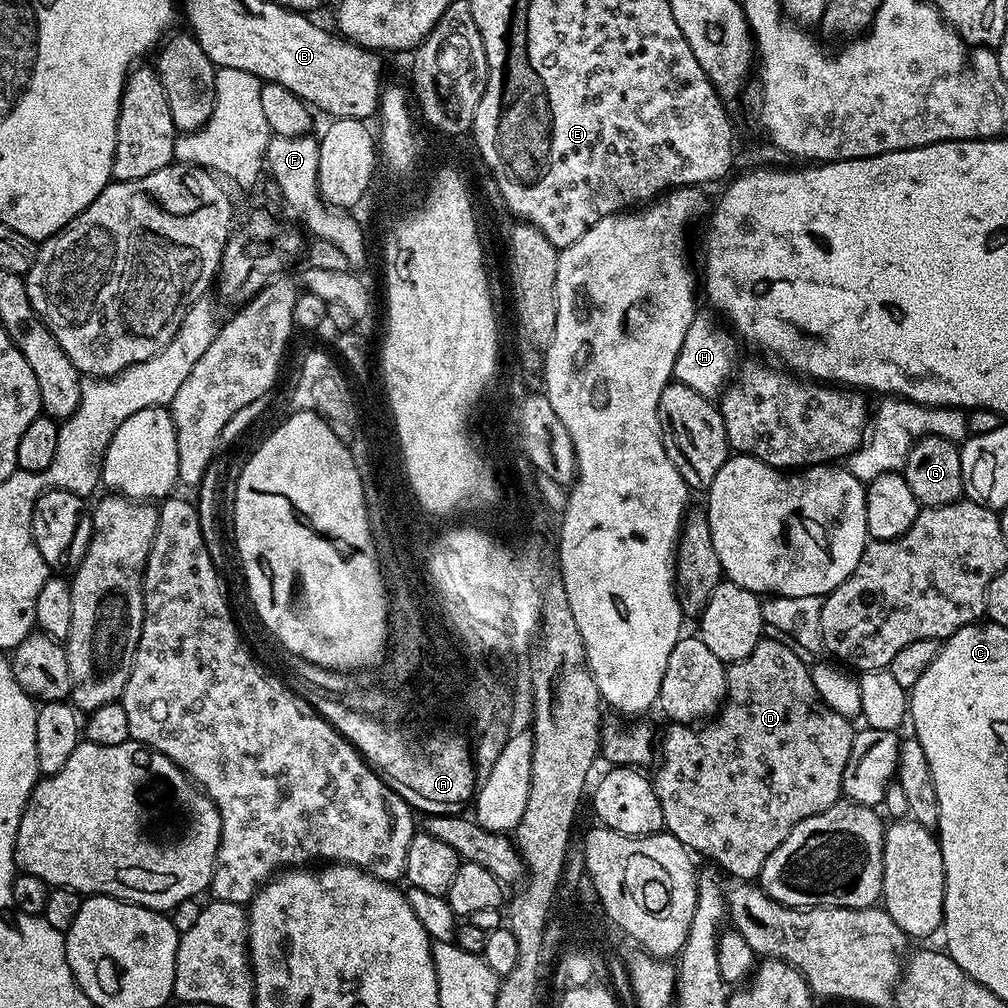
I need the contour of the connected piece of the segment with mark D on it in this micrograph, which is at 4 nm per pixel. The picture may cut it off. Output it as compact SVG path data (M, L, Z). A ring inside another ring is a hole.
M762 638L756 643L750 655L727 665L728 694L724 697L724 703L715 719L701 723L699 727L679 722L667 725L669 728L664 732L664 744L662 740L658 748L656 776L651 777L652 788L658 794L658 806L662 806L664 828L669 834L678 838L678 842L682 842L689 852L697 857L705 856L708 859L705 861L711 862L717 869L725 868L730 875L736 876L732 878L740 882L752 882L759 877L762 866L766 866L766 858L770 858L770 854L774 854L774 850L778 850L778 846L786 842L790 830L794 830L798 822L834 806L836 801L841 799L840 787L843 782L843 772L846 770L847 760L850 758L851 747L854 746L856 736L853 721L838 714L830 706L826 706L826 702L818 694L814 686L812 669L807 663L804 665L803 658L805 657L791 643L780 638L772 639L776 640Z

